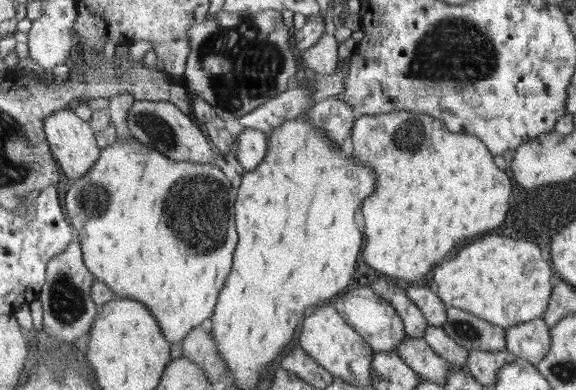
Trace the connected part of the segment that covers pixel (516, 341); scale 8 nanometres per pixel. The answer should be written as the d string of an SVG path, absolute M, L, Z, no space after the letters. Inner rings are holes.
M543 318L505 329L507 349L518 358L537 365L552 346L551 328Z

